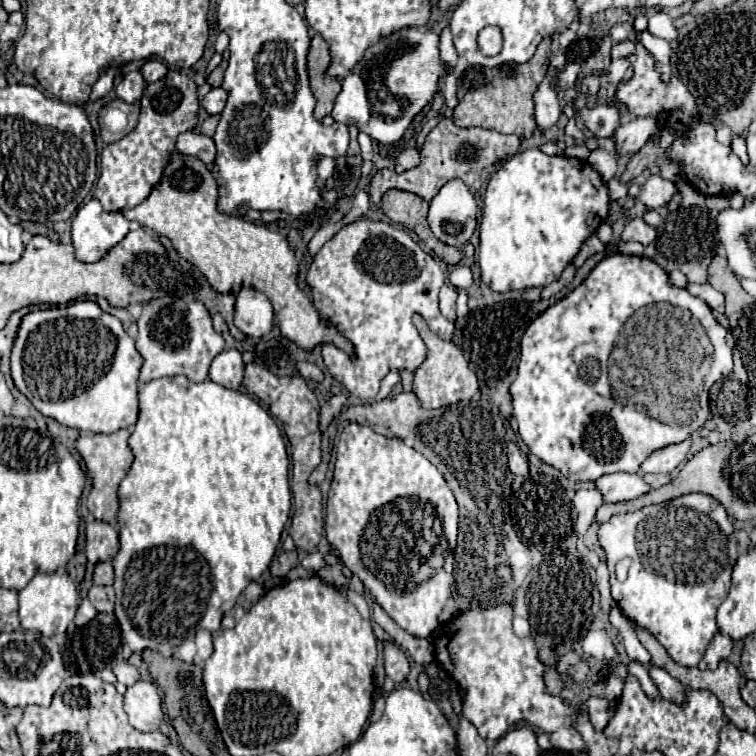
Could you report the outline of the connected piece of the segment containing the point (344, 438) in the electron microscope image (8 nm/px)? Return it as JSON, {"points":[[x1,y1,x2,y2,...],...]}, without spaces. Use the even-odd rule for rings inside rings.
{"points":[[349,424,341,432,339,444,337,444,335,474,333,474,331,492,327,498,327,516,325,516,327,540,341,554,341,560,351,570,351,574,355,574,365,584,365,588,371,592,375,602,395,620,395,624,417,638,431,638,431,634,439,628,439,614,441,614,445,602,451,598,451,586,455,582,453,580,453,548,455,548,455,540,457,540,457,528,459,528,459,510,457,510,453,492,447,486,447,482,443,480,443,474,423,454,405,446,403,440,399,440,399,438,379,436,377,432,371,432,371,428,363,428,361,424]]}

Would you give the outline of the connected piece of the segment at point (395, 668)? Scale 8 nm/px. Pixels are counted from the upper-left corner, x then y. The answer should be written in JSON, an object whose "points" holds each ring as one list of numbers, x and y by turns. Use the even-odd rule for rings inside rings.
{"points":[[385,644,385,672,393,682,401,682,409,674,409,660,407,654,395,646,395,644]]}

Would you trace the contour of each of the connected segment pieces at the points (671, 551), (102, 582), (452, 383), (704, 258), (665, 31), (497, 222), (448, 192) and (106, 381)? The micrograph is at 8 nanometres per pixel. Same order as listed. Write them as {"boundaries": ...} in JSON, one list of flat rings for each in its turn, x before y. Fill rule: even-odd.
{"boundaries":[[[687,494,667,504,647,506,637,512,623,516,613,516,609,522,599,528,599,542,607,556,607,566,611,572,611,596,623,614,649,630,659,644,667,650,673,662,679,666,697,666,703,658,705,646,711,636,717,632,715,614,719,604,727,598,731,586,731,570,737,560,737,538,733,522,727,516,725,508,711,496,705,494],[621,558,631,558,633,566,625,582,615,578,615,564]],[[103,562,95,566,95,574,93,574,93,582,97,586,111,586,115,582,115,570,111,566,111,562]],[[413,316,413,324,417,326,423,342,427,344,427,360,421,364,421,368,417,368,413,380,413,390,419,396,421,404,427,408,441,408,443,404,451,406,459,400,471,400,479,392,479,382,475,372,467,366,463,352,453,342,441,340,437,334,433,334,421,316]],[[687,180,677,182,677,190,683,196,683,202,677,210,677,220,671,226,671,234,667,232,667,228,663,226,663,230,659,232,659,238,655,242,651,242,649,246,645,246,643,256,655,260,665,272,671,270,681,270,689,282,697,282,697,284,705,284,707,282,707,268,715,256,715,244,717,244,717,224,715,218,711,216,709,208,705,206,705,196,701,192,697,192]],[[653,14,649,18,649,28,647,28,653,36,659,36,659,38,665,38,667,42,673,42,677,38,677,28,673,24,673,18,669,14]],[[525,150,491,176,479,224,481,280,495,292,547,286,561,276,581,244,609,212,607,182,587,162]],[[449,180,431,200,427,222,445,244,461,248,475,232,477,202,461,180]],[[79,300,61,310,37,310,27,314,21,320,17,340,11,352,11,372,15,386,23,392,23,372,31,378,31,404,49,418,57,422,93,434,113,434,121,428,135,426,139,418,139,400,137,400,137,380,143,358,135,348,135,340,125,332,121,322,105,314,95,302]]]}

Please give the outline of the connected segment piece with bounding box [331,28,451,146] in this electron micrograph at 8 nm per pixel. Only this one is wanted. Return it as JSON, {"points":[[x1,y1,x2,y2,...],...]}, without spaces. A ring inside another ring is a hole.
{"points":[[403,28,397,30,389,36,385,36,383,40,379,40,377,44,373,44,363,60,353,68,353,72,349,76,343,78,343,90,335,100,335,108,331,112,331,116,337,122,343,124,355,124,361,132,369,134,373,140,389,146,395,144,403,138,405,130,411,126,413,118,427,106,431,104,433,96,439,92,441,80,451,72,451,68,447,64,443,64,441,54,439,54,439,34,433,32,431,28],[371,82,373,82,373,90,379,90,381,86,385,86,393,98,399,104,399,114,397,118,389,118,389,116,381,116,381,102,375,102,371,106]]}

